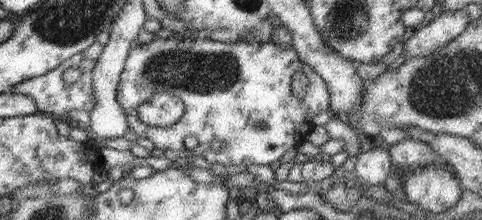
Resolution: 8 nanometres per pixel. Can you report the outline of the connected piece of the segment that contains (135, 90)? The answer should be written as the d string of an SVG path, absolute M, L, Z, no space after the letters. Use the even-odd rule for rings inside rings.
M187 38L187 40L152 40L145 44L135 44L129 51L124 71L117 86L117 101L128 116L129 130L141 138L153 142L157 153L166 150L185 150L184 140L187 136L195 136L198 145L189 153L201 156L215 164L271 164L281 160L285 152L296 148L305 141L305 136L311 132L313 118L321 112L329 110L329 89L325 79L317 74L308 64L299 59L292 45L277 45L269 40L263 43L237 41L233 43L215 41L212 39ZM297 72L303 72L309 80L305 95L295 97L291 82ZM155 92L167 92L177 96L184 102L185 114L181 120L167 128L152 127L137 119L137 108L151 100ZM215 139L223 140L221 151L213 151L211 143Z

